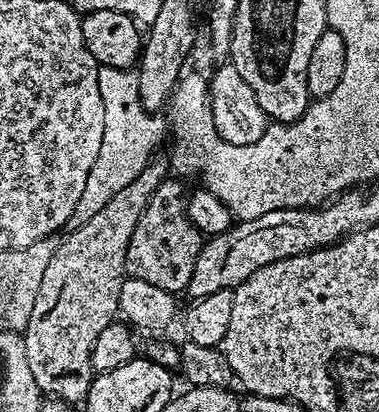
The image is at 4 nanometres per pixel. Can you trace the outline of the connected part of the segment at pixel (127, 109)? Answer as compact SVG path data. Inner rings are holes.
M102 66L98 73L101 101L105 106L105 128L101 139L101 151L97 151L97 163L85 179L85 191L75 208L74 220L82 223L89 220L109 199L122 188L129 187L137 175L151 160L159 141L163 140L167 127L160 114L151 114L141 107L138 74L134 70L113 69ZM155 149L155 150L154 150Z

